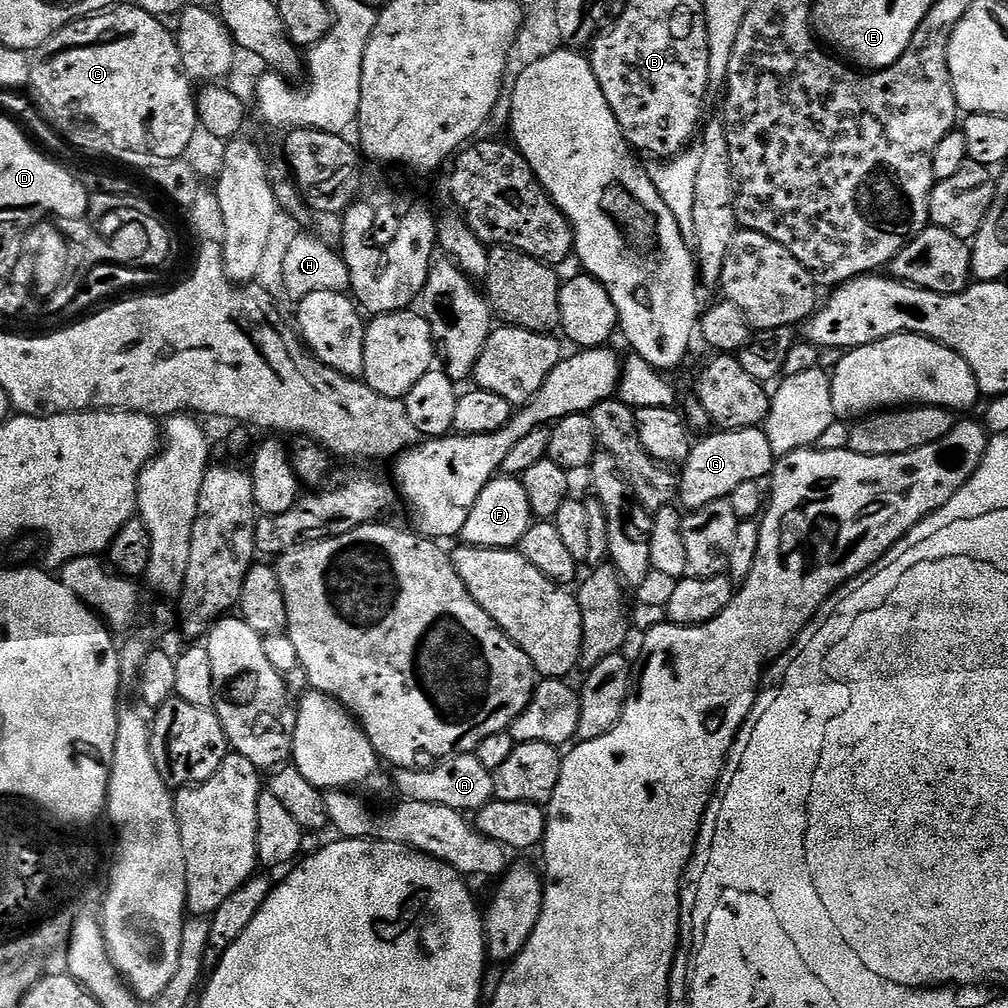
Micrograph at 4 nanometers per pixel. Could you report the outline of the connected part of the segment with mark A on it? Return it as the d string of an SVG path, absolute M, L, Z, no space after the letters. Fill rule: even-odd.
M461 752L455 756L441 759L433 768L420 768L413 766L401 768L394 776L394 788L401 792L404 800L414 802L430 802L431 804L441 804L450 806L450 810L465 814L475 814L481 808L492 803L494 799L494 778L492 772L478 762L475 754Z

